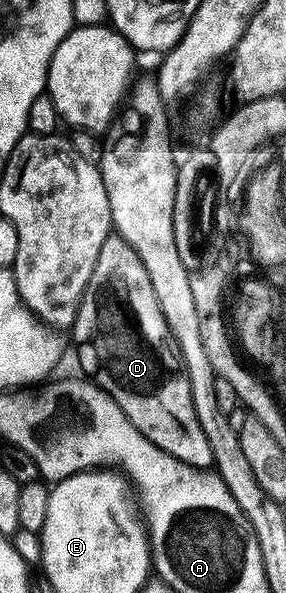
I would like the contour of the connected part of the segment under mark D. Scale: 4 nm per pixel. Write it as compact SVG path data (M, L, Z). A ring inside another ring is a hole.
M109 236L105 240L105 244L101 244L101 256L97 256L97 264L93 268L93 276L89 276L89 284L85 288L82 298L79 299L79 311L75 313L75 325L73 327L73 342L99 342L99 346L97 346L97 350L95 350L95 368L93 368L93 373L91 373L90 377L93 379L95 385L101 387L110 398L115 395L115 392L121 392L121 396L119 396L115 403L121 408L121 412L125 412L125 416L129 416L129 420L149 439L150 442L157 444L157 448L169 452L169 456L173 456L178 462L184 462L190 466L198 466L200 468L207 468L212 465L209 440L205 440L205 432L201 430L201 424L199 423L197 412L193 406L189 376L184 366L183 356L179 351L179 345L174 335L171 334L171 328L163 315L161 304L157 302L157 292L153 290L149 272L141 260L141 256L138 255L137 251L130 243L120 236ZM95 300L97 300L97 308L99 308L99 322L95 322L91 336L81 338L81 328L87 328L87 322L93 318Z

